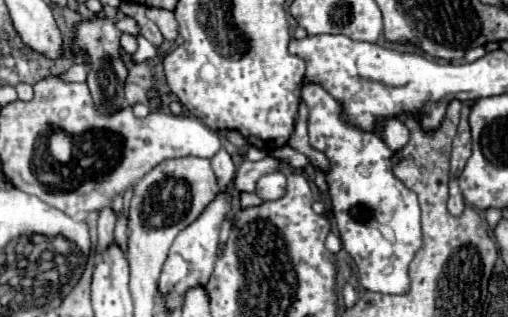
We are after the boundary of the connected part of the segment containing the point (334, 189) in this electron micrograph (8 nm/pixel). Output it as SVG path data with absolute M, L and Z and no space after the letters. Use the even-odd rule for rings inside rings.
M306 82L302 88L302 100L308 106L308 136L310 146L326 154L330 166L326 172L330 208L336 220L336 228L342 240L344 250L354 258L358 266L360 284L366 290L380 294L404 294L410 286L408 280L408 264L412 262L416 250L422 246L420 232L420 206L418 198L412 190L408 190L394 174L392 174L392 150L384 144L384 140L374 132L364 132L358 126L346 122L342 118L344 108L342 102L334 100L320 84Z

